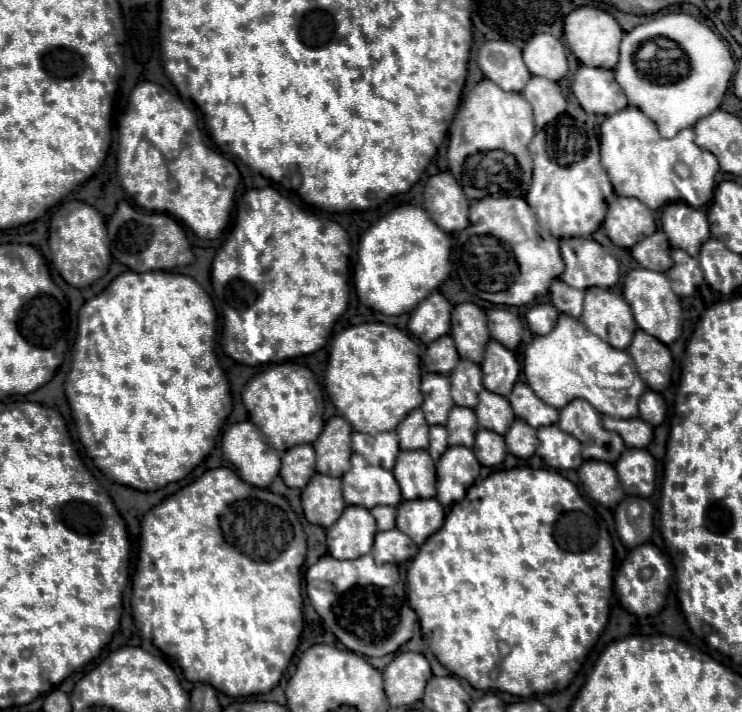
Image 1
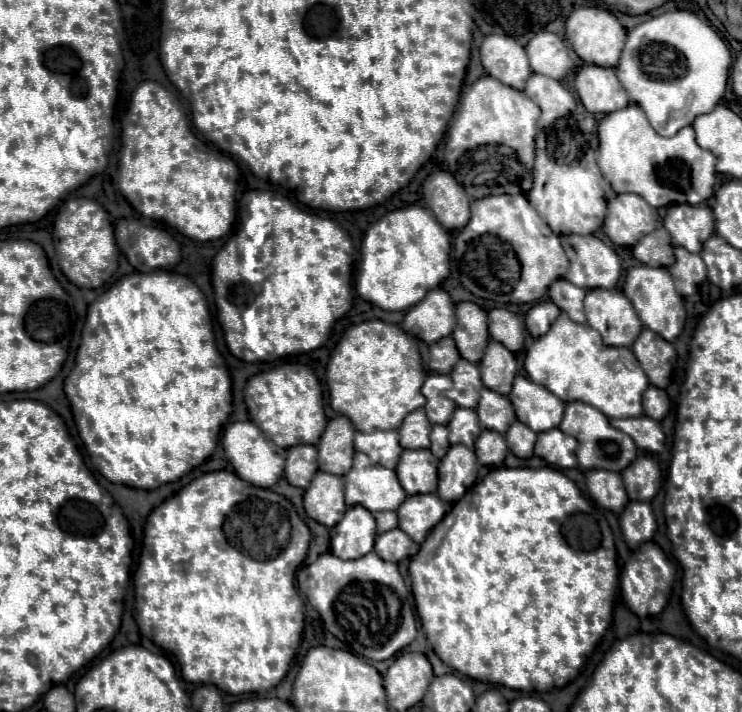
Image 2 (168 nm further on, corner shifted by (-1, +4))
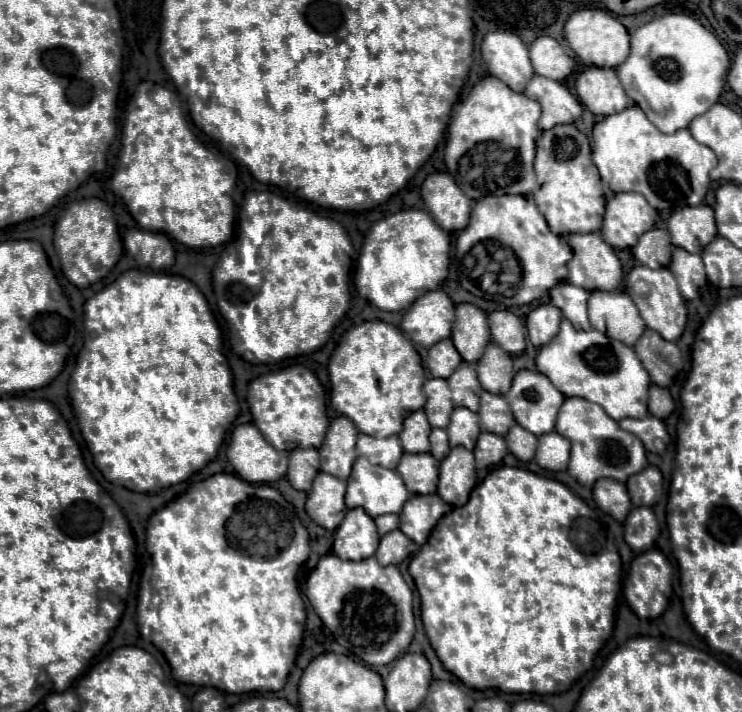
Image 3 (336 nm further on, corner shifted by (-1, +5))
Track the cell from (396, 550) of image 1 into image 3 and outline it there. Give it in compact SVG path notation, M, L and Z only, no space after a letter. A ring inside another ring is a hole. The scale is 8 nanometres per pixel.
M392 530L390 534L382 536L380 546L376 550L376 560L382 566L400 564L402 560L406 560L416 550L418 550L418 544L416 542L412 542L410 538L406 538L400 530Z

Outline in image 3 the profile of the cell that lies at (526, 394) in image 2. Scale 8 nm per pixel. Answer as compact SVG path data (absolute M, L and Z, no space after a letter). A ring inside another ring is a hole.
M536 370L516 372L512 388L504 398L510 402L516 422L536 436L554 430L556 414L564 402L564 394Z

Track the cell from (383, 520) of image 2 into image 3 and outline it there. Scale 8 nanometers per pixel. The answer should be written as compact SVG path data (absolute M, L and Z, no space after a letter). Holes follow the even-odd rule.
M384 514L384 516L374 518L374 522L376 522L376 526L378 526L378 534L382 536L382 534L388 534L390 530L396 530L400 520L398 520L396 514Z

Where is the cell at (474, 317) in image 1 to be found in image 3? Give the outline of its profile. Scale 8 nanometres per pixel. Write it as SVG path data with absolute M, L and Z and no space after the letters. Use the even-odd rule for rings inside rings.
M458 304L456 322L452 326L452 342L466 362L476 362L490 342L486 314L474 304Z

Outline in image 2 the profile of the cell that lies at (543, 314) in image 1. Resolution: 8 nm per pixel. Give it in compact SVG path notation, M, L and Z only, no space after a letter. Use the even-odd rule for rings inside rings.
M544 301L534 305L528 313L526 313L526 327L532 333L532 337L540 337L544 335L550 325L556 321L560 309L552 303L552 301Z

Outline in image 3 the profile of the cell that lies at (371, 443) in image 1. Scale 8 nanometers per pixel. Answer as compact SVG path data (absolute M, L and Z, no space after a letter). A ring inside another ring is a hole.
M360 434L358 436L358 454L370 458L370 462L384 466L384 468L396 468L404 450L402 444L398 442L398 436L388 436L388 438L374 438Z

